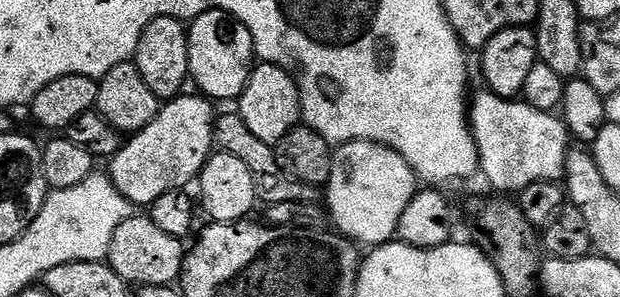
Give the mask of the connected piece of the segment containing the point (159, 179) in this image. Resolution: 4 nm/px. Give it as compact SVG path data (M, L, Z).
M180 95L174 99L168 100L166 104L160 108L159 113L153 119L153 123L149 123L139 133L134 134L115 154L110 162L109 176L115 182L115 190L132 206L150 207L154 201L161 199L161 195L165 195L174 189L186 190L187 184L194 182L199 176L199 172L205 167L207 158L213 152L215 143L215 119L216 110L213 111L212 102L202 95L194 95L195 97L187 97L188 95Z

